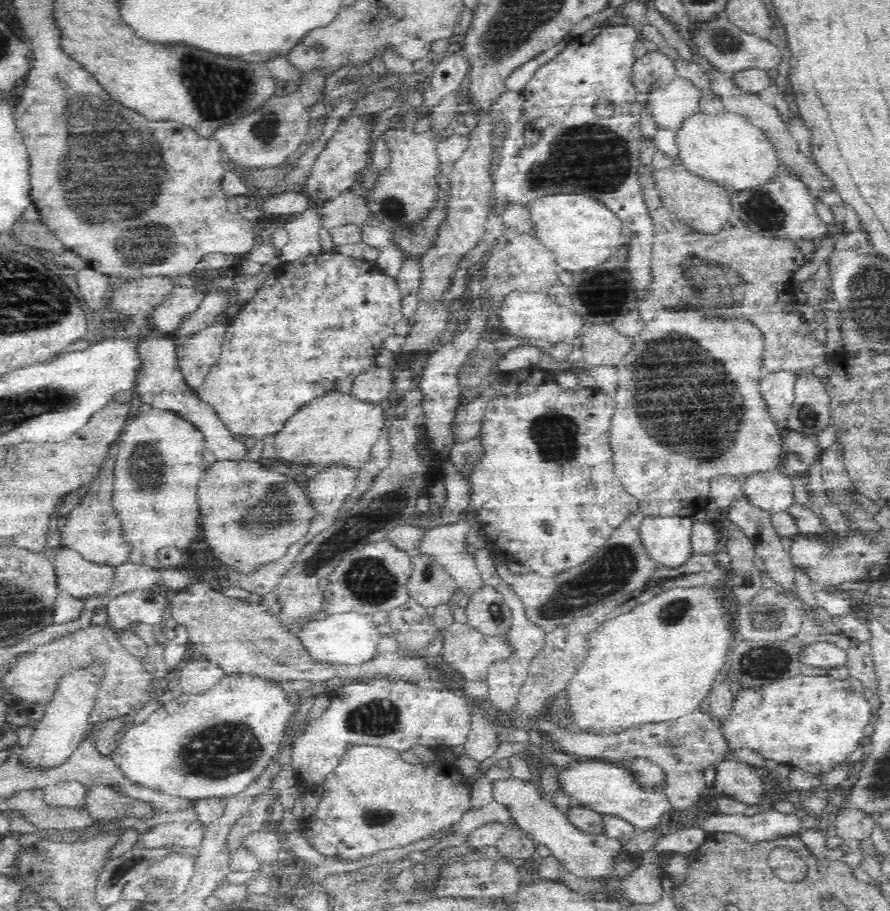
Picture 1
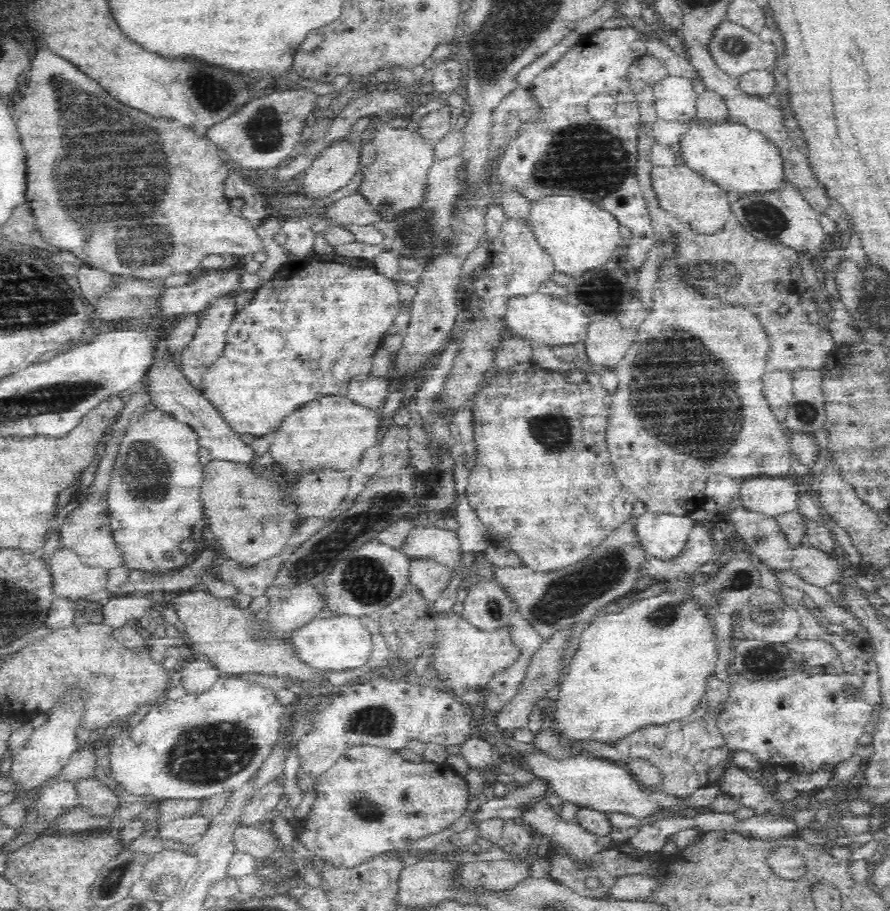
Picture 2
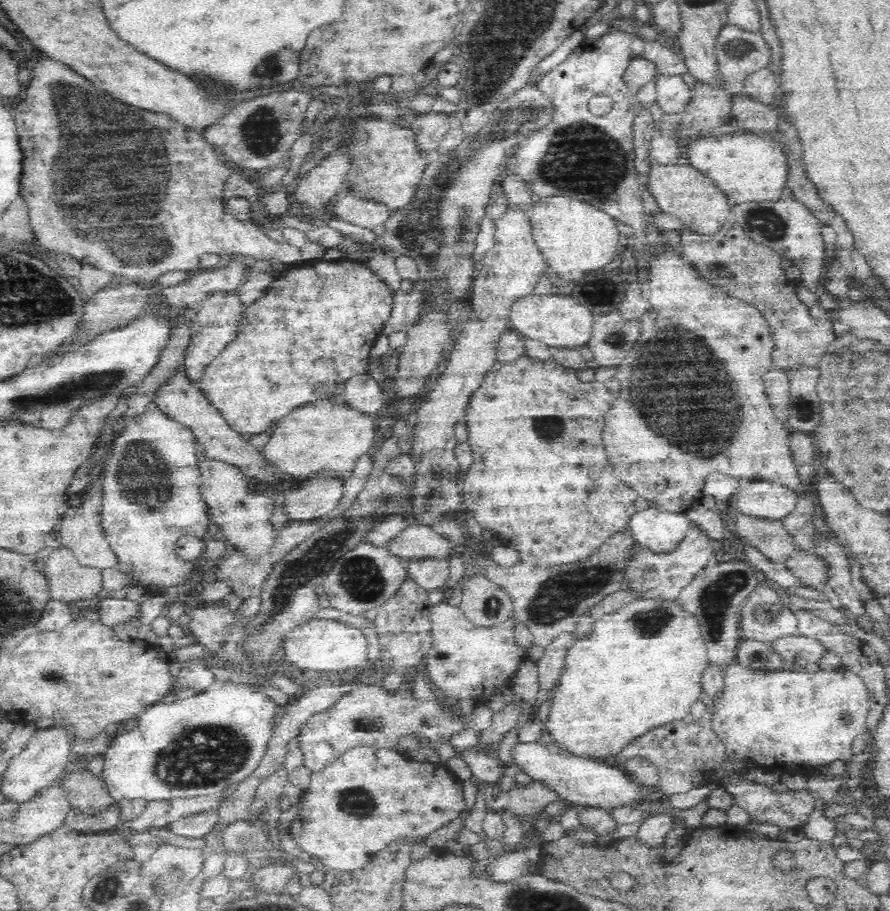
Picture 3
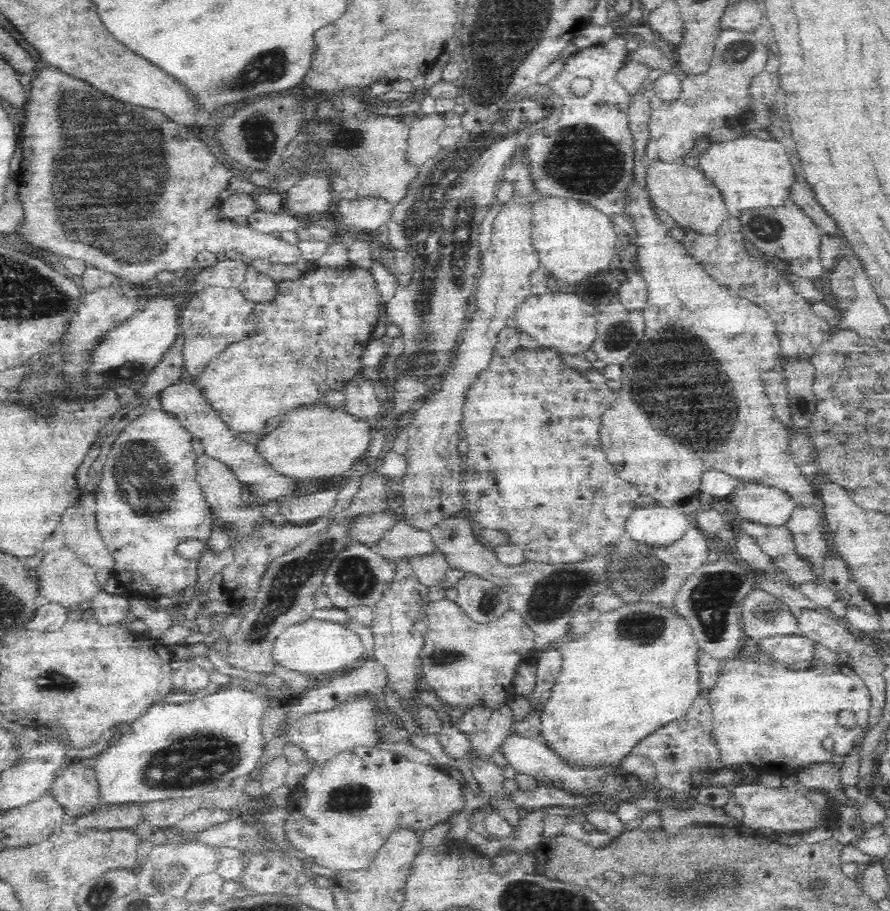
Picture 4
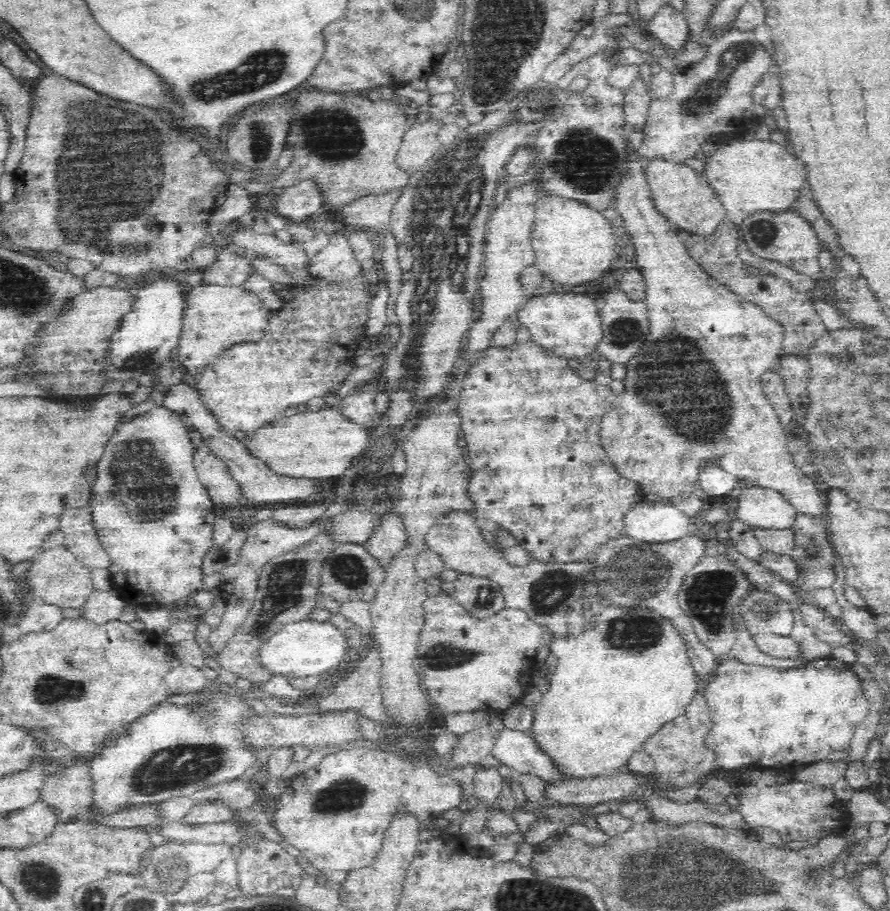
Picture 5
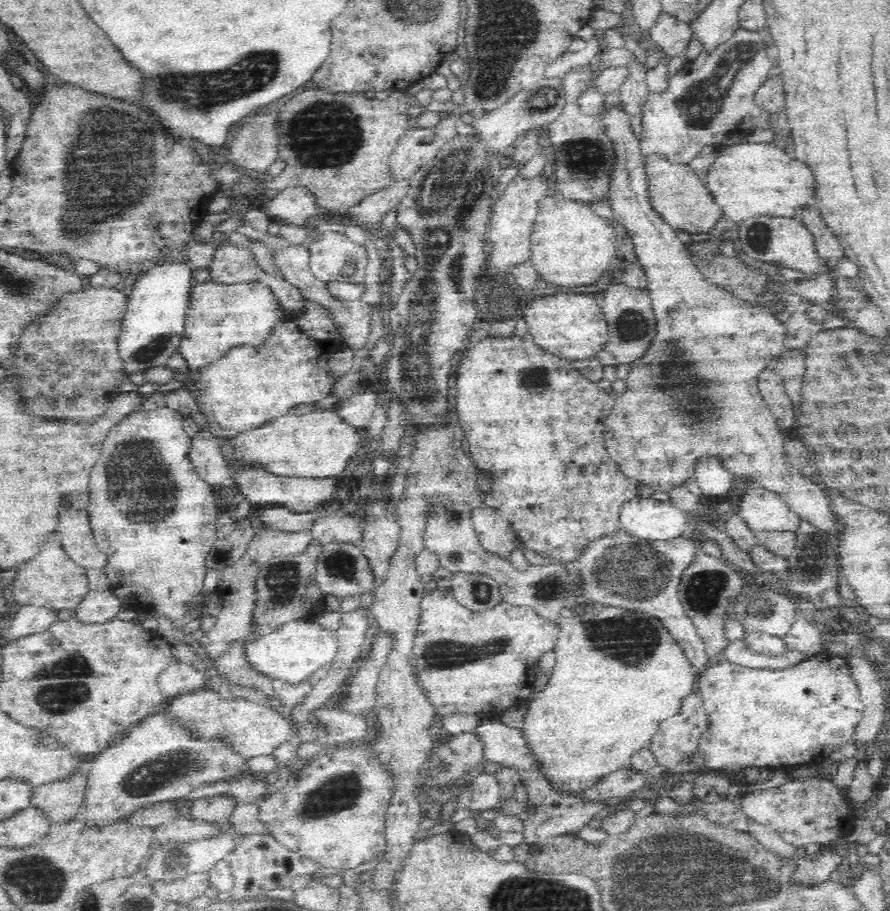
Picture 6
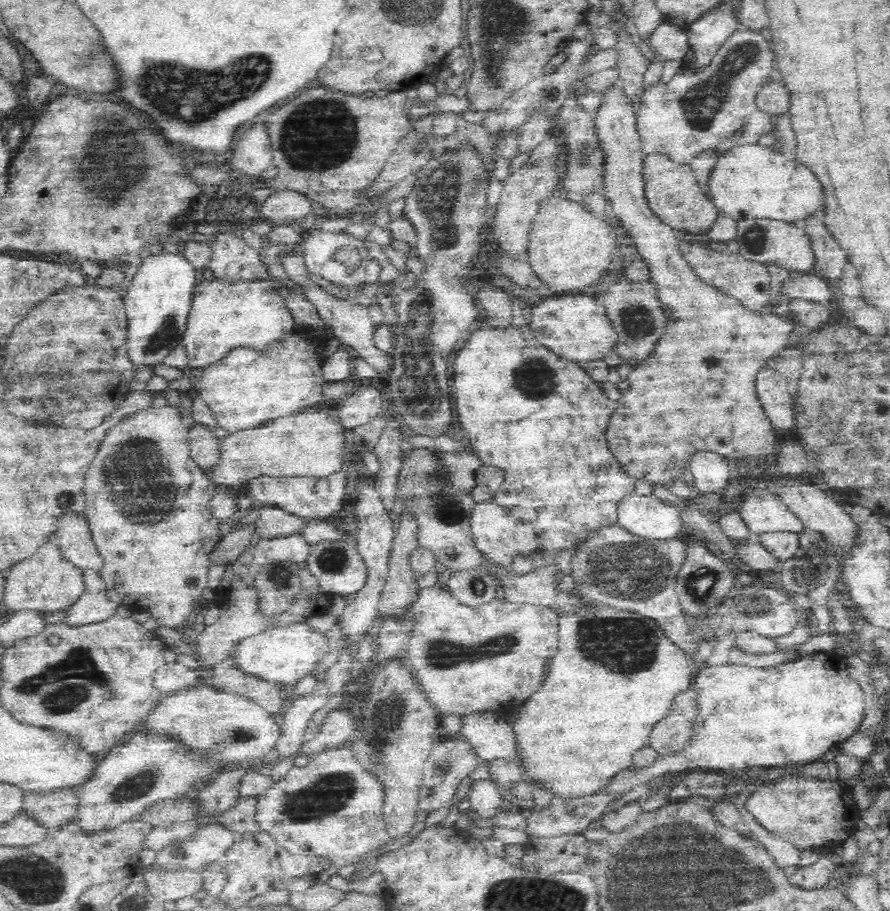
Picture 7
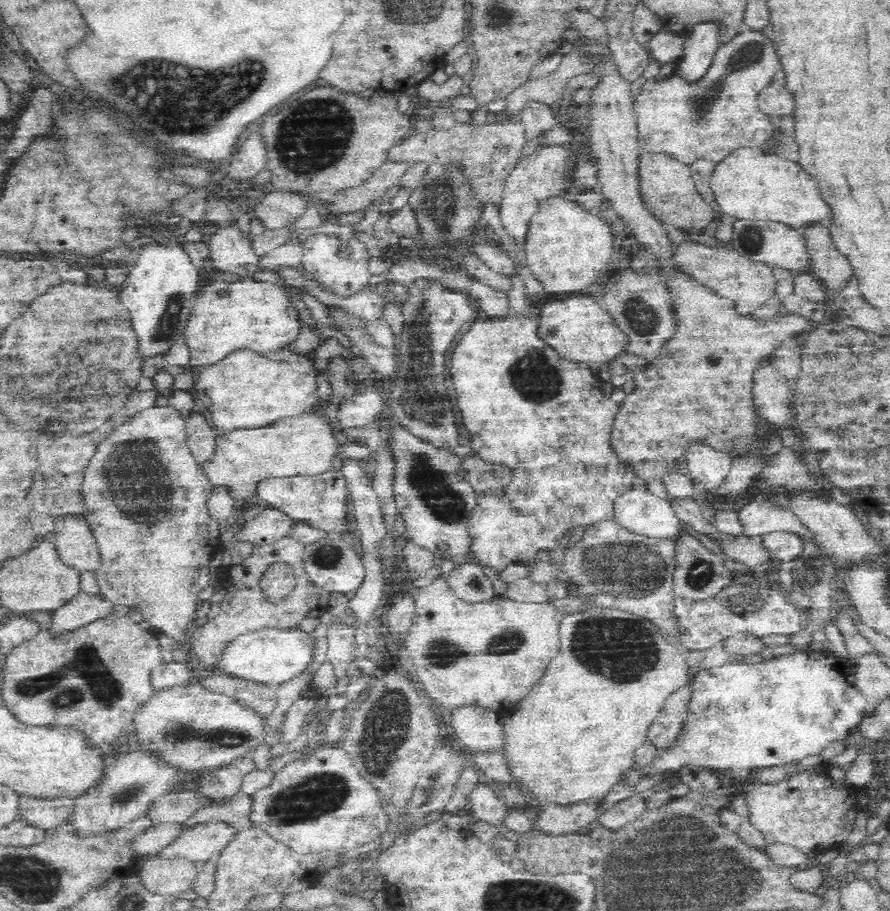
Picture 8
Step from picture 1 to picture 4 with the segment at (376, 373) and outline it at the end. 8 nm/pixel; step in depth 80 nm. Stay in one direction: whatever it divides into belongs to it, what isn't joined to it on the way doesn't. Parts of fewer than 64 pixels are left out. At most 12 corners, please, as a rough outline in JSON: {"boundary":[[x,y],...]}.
{"boundary":[[354,377],[343,391],[344,410],[358,420],[380,417],[371,380]]}

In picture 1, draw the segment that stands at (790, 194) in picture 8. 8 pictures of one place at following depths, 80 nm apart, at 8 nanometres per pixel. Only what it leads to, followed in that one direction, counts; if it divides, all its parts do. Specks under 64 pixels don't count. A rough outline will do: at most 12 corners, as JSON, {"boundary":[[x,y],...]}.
{"boundary":[[696,112],[676,142],[691,173],[730,196],[783,170],[744,115]]}

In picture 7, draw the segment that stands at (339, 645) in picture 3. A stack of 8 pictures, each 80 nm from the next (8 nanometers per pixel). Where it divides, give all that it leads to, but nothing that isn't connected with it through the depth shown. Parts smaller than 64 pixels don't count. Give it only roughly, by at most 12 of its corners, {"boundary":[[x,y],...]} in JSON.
{"boundary":[[298,622],[235,644],[236,671],[296,684],[325,655],[324,633]]}

